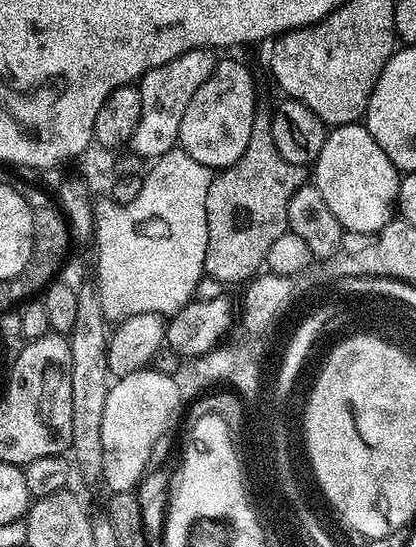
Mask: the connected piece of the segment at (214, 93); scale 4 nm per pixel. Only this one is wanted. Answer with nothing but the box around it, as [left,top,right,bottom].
[178,57,259,168]

